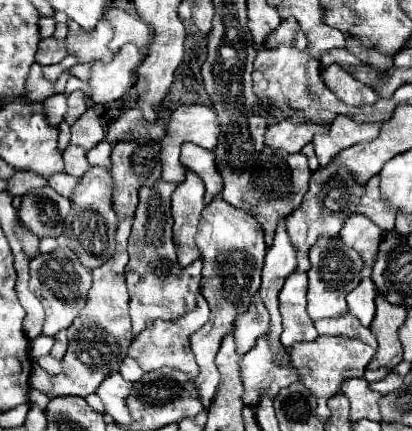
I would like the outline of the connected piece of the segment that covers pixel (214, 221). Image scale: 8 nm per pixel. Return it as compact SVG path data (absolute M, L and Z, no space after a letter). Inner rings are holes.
M214 197L214 201L204 209L204 219L196 235L196 245L200 247L204 257L202 295L210 305L210 319L204 327L190 335L190 349L200 367L200 375L196 377L200 401L204 401L204 407L208 407L220 383L220 371L214 363L214 357L220 347L220 337L228 333L228 325L234 323L236 313L248 307L252 293L260 289L260 271L264 265L266 243L260 237L260 225L256 225L252 217L240 213L240 209L232 209L232 205L228 205L224 199Z

